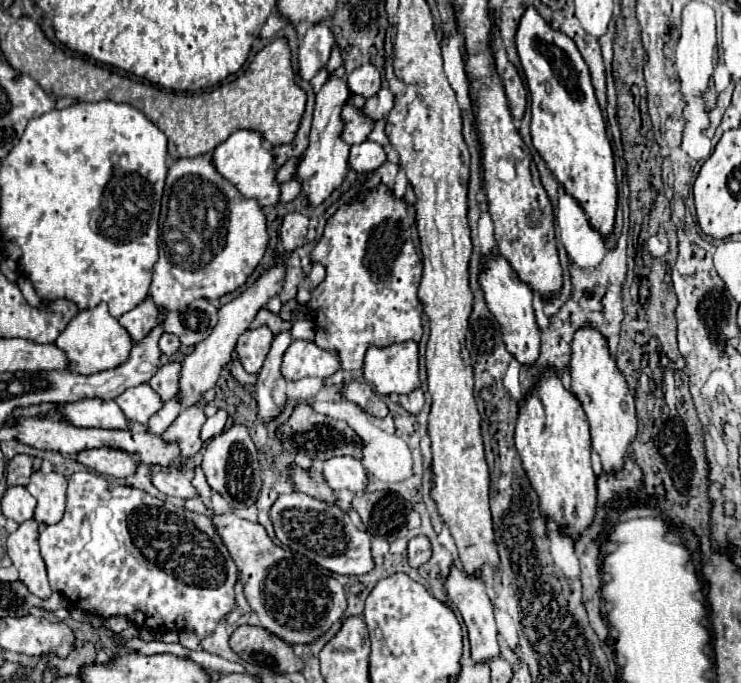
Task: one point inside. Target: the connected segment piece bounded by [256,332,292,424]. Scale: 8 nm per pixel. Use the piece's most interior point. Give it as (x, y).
(271, 387)

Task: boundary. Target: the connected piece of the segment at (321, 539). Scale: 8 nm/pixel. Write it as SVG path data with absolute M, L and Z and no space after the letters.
M302 492L282 494L272 506L272 524L278 540L292 552L308 556L312 562L336 574L366 574L374 568L370 552L370 534L364 532L356 520L328 502L310 498Z

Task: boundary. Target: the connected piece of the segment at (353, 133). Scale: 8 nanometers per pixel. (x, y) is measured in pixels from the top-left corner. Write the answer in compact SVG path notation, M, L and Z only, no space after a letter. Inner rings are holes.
M346 104L342 108L342 122L346 122L342 138L346 138L346 142L350 142L350 146L362 144L368 138L368 134L372 132L372 126L374 126L370 118L362 116L360 110L350 106L350 104Z

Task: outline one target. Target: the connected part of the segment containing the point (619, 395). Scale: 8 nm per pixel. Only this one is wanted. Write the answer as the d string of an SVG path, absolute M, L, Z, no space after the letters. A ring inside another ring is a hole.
M582 326L572 338L572 392L582 402L584 412L588 416L592 448L598 452L604 472L616 472L624 464L624 456L628 446L636 436L636 410L634 410L634 394L630 392L622 370L608 350L606 338L602 338L600 330L592 326Z

